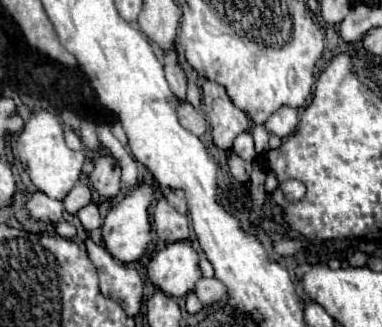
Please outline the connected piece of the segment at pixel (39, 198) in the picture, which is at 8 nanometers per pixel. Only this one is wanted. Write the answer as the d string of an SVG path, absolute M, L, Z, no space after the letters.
M34 193L30 199L28 199L28 211L34 219L38 221L50 221L50 223L56 223L60 217L62 217L62 211L64 211L64 205L56 199L50 199L46 197L44 193Z

